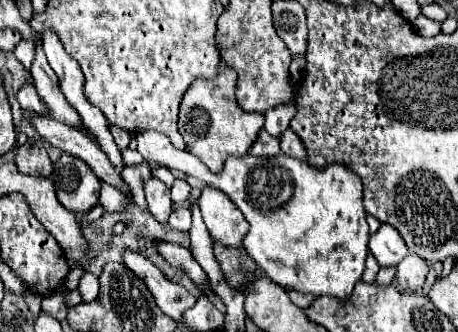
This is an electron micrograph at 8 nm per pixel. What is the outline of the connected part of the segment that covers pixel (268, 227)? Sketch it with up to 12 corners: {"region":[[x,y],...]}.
{"region":[[161,132],[147,162],[217,188],[283,288],[347,300],[367,258],[361,180],[277,154],[213,174]]}

